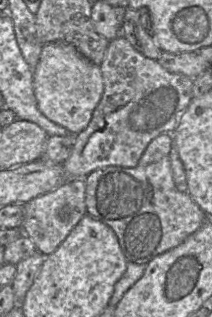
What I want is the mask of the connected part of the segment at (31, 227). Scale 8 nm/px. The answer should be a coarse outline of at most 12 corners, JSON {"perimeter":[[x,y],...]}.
{"perimeter":[[85,179],[24,203],[21,229],[51,255],[87,213]]}

